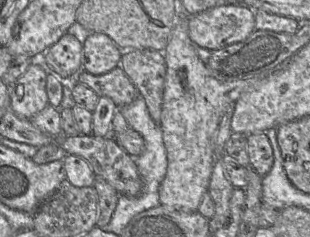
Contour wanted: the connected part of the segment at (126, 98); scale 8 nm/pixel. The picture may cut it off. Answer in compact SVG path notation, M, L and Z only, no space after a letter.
M121 66L102 75L93 75L81 70L70 82L79 82L90 87L99 97L111 98L117 108L130 104L139 95L136 86Z

